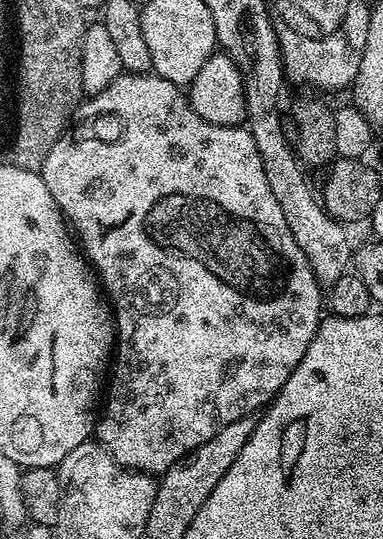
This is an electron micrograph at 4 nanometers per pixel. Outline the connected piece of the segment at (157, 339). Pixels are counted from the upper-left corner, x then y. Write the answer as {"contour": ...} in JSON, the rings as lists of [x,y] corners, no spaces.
{"contour":[[[128,74],[123,78],[116,79],[112,86],[104,91],[103,95],[95,97],[94,102],[96,102],[96,108],[100,113],[97,116],[90,117],[89,120],[82,121],[76,129],[73,127],[71,130],[65,131],[60,140],[54,142],[50,154],[46,154],[42,175],[46,182],[46,190],[50,190],[50,194],[54,194],[54,202],[58,202],[61,212],[64,213],[65,221],[70,225],[71,231],[78,237],[79,247],[82,249],[83,255],[90,261],[91,267],[98,273],[99,283],[102,285],[103,291],[114,309],[117,341],[114,345],[114,363],[110,368],[112,385],[108,388],[108,401],[104,404],[104,413],[101,416],[99,413],[98,423],[94,428],[95,439],[100,447],[108,451],[123,468],[131,468],[137,472],[149,474],[163,474],[170,466],[174,466],[174,462],[181,460],[187,452],[192,452],[202,442],[214,438],[214,434],[218,434],[218,430],[230,426],[230,422],[238,422],[243,416],[252,416],[255,413],[255,408],[257,410],[263,409],[280,391],[281,386],[286,382],[286,378],[290,378],[290,374],[298,366],[298,362],[302,362],[306,350],[312,344],[316,327],[322,318],[322,312],[319,312],[314,305],[308,304],[306,297],[300,296],[300,291],[308,283],[313,283],[314,268],[310,263],[310,258],[299,249],[289,226],[286,224],[285,215],[282,214],[282,209],[278,206],[278,201],[274,198],[274,193],[270,190],[270,185],[266,180],[266,170],[262,170],[262,158],[258,154],[258,146],[247,127],[237,126],[231,128],[230,126],[218,126],[206,122],[206,118],[202,118],[192,111],[192,105],[188,103],[187,95],[177,85],[171,84],[166,78],[155,74]]]}

